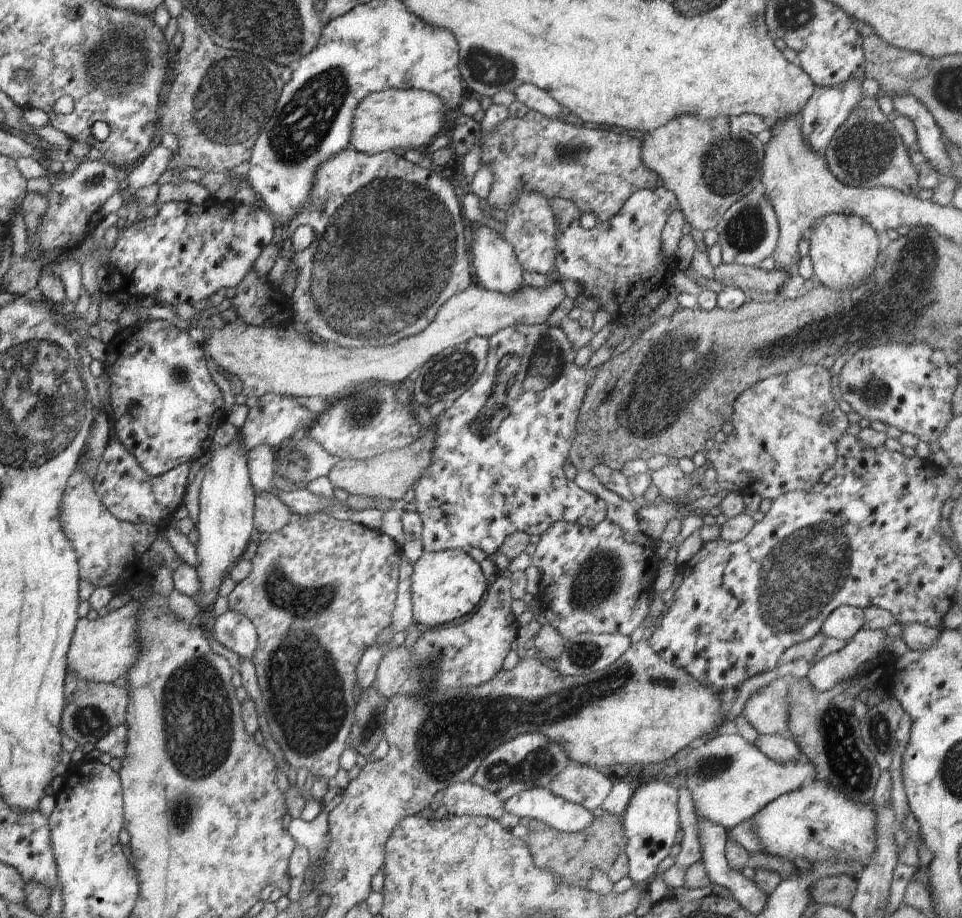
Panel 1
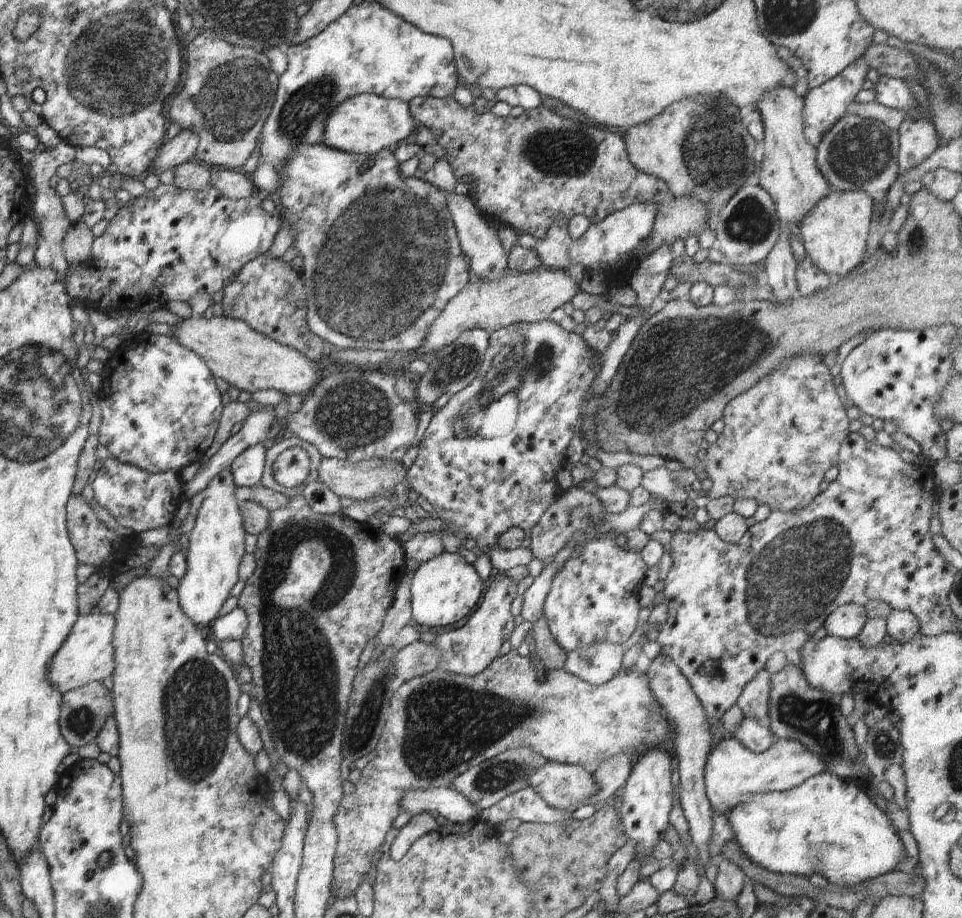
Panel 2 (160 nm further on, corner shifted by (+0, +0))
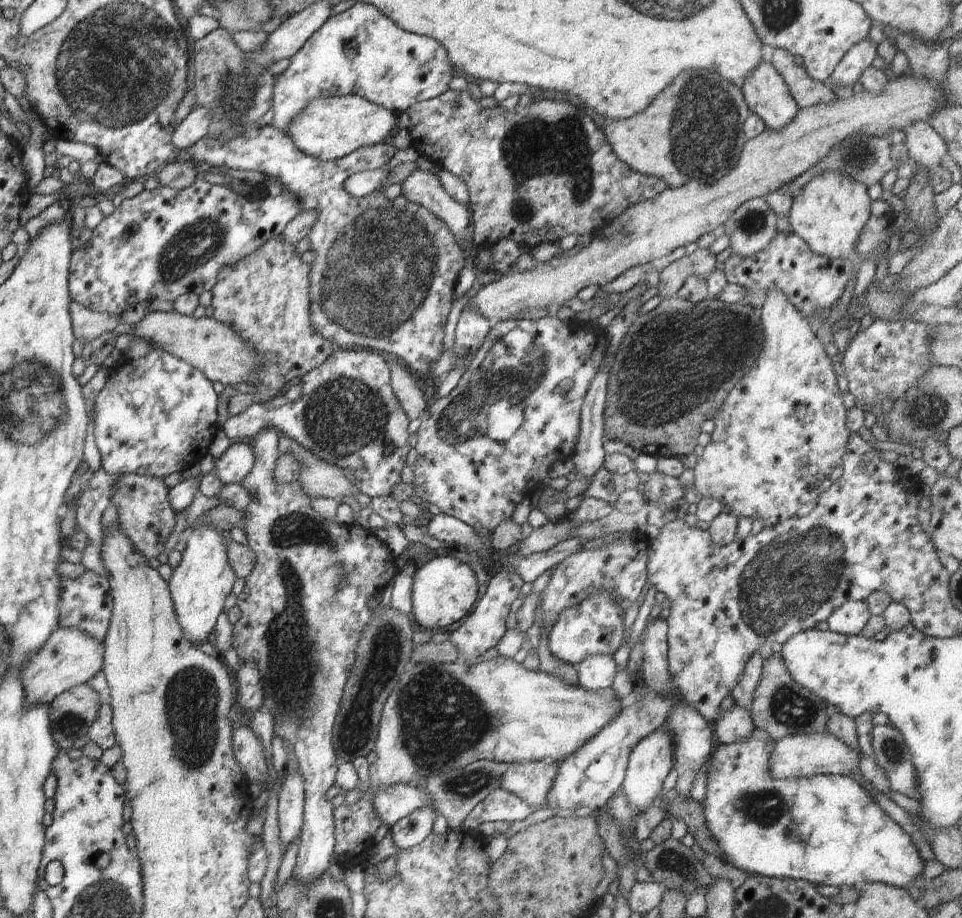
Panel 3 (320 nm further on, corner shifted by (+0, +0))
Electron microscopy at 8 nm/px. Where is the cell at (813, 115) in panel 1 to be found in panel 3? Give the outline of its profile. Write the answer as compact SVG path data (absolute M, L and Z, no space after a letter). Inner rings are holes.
M870 38L864 39L852 46L836 65L835 71L830 75L828 88L852 85L872 61L877 57L877 44Z

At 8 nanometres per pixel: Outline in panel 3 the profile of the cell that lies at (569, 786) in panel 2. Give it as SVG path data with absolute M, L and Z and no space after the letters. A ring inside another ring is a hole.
M524 761L507 764L511 769L501 778L501 788L519 796L528 806L542 808L556 776L557 764L549 761Z

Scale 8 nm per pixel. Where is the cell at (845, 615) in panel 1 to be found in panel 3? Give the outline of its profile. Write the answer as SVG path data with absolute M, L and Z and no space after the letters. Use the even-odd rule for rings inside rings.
M846 601L827 618L829 630L846 636L860 635L871 612L864 601Z

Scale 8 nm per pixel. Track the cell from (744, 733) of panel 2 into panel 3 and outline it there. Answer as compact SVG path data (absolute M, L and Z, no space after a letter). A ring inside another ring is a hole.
M738 705L721 711L711 726L713 734L725 745L746 740L755 729L750 712Z

